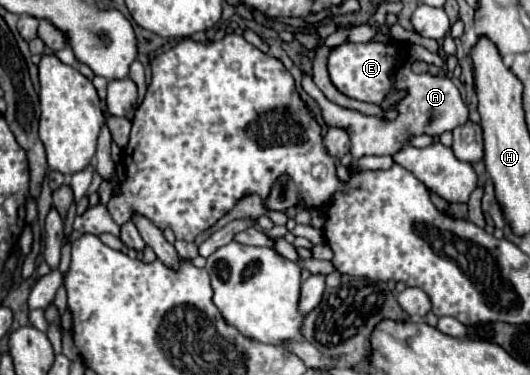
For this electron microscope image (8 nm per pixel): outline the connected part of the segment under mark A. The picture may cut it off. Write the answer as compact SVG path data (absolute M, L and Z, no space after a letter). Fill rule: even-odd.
M404 63L402 69L398 71L396 87L398 89L404 87L408 91L408 95L396 105L400 115L394 121L382 121L378 117L368 117L368 115L344 109L344 107L328 101L322 95L322 91L314 85L310 75L304 75L302 87L318 103L318 107L322 109L322 119L324 119L326 127L346 129L346 133L348 133L348 137L352 141L352 155L354 155L354 159L364 157L364 155L394 155L396 151L402 149L402 145L406 143L406 139L410 135L428 133L432 137L438 137L444 131L452 131L454 127L464 125L468 121L468 109L466 109L458 89L456 89L456 85L448 77L432 77L430 73L416 75L410 69L410 63Z

